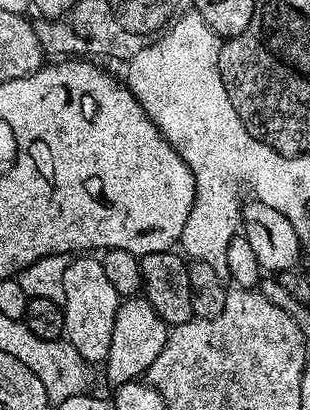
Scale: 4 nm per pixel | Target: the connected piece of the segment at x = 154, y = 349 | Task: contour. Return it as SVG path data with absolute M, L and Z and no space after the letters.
M134 296L124 299L115 312L111 349L107 352L103 363L105 378L110 382L110 387L116 388L128 382L144 379L148 375L151 364L155 364L159 352L163 352L169 339L169 331L170 327L165 325L145 297Z

